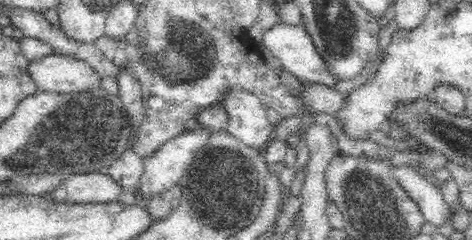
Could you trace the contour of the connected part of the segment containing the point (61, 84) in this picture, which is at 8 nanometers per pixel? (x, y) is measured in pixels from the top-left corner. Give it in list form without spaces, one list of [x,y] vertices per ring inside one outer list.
[[[52,54],[39,59],[28,61],[26,72],[37,91],[52,93],[67,93],[85,91],[90,86],[97,86],[100,79],[93,73],[92,68],[73,56]]]

